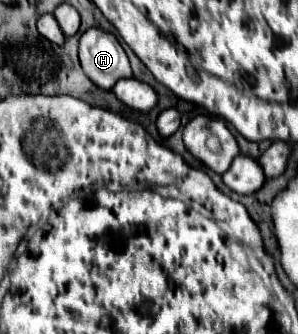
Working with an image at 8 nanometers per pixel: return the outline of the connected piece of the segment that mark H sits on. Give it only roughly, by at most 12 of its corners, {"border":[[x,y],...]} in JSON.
{"border":[[82,33],[84,75],[104,91],[132,77],[116,35]]}

